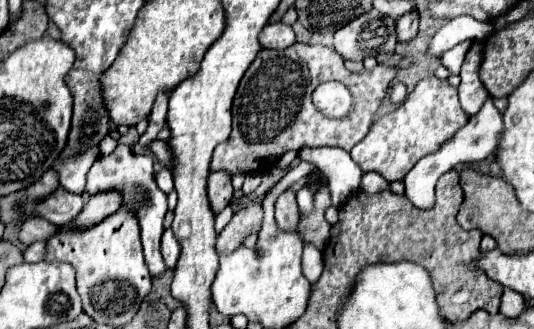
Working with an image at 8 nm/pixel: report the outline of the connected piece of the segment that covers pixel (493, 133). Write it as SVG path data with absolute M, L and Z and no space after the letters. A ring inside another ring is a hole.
M488 98L486 104L484 104L484 108L482 108L476 116L472 116L472 118L468 120L468 124L456 132L456 136L448 138L436 152L424 156L424 158L406 174L406 178L404 178L406 198L408 198L416 208L420 208L420 210L432 208L432 206L434 206L434 200L436 200L436 196L434 196L434 186L436 186L438 178L440 178L444 172L452 170L456 164L480 162L480 160L484 160L486 156L490 156L490 154L496 150L496 146L498 146L500 132L502 132L502 116L500 116L500 112L494 108L492 98Z

